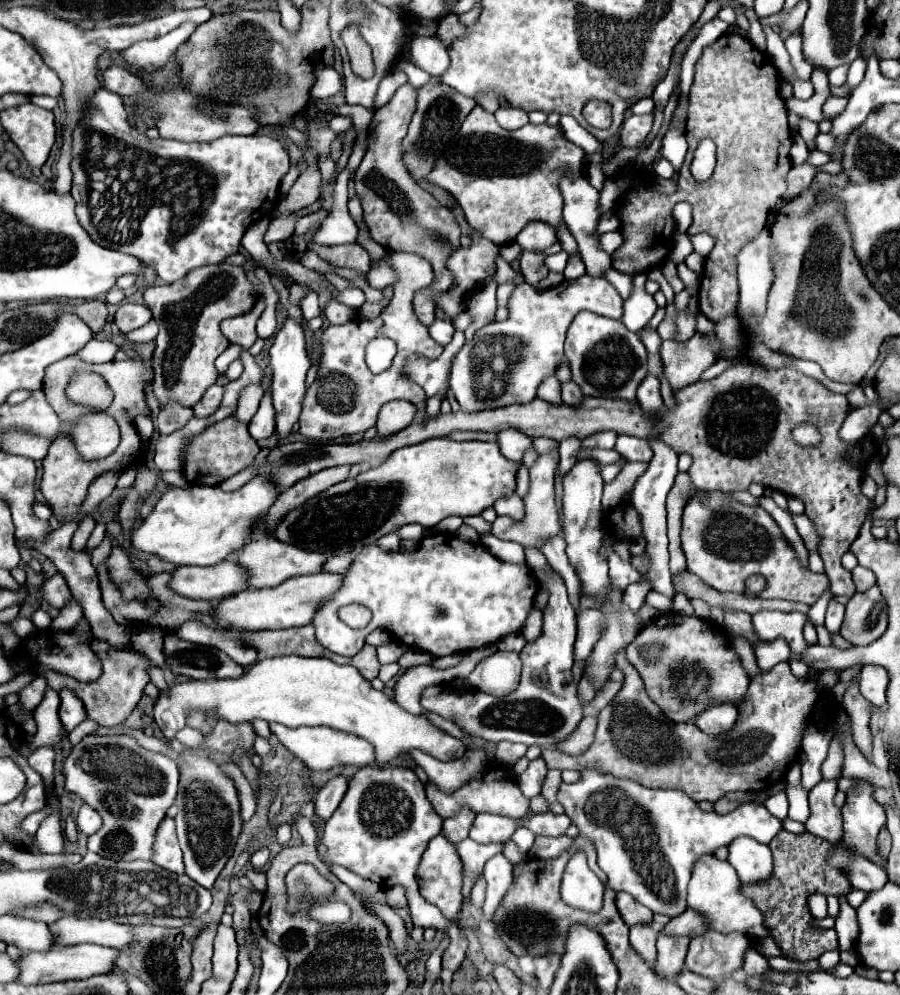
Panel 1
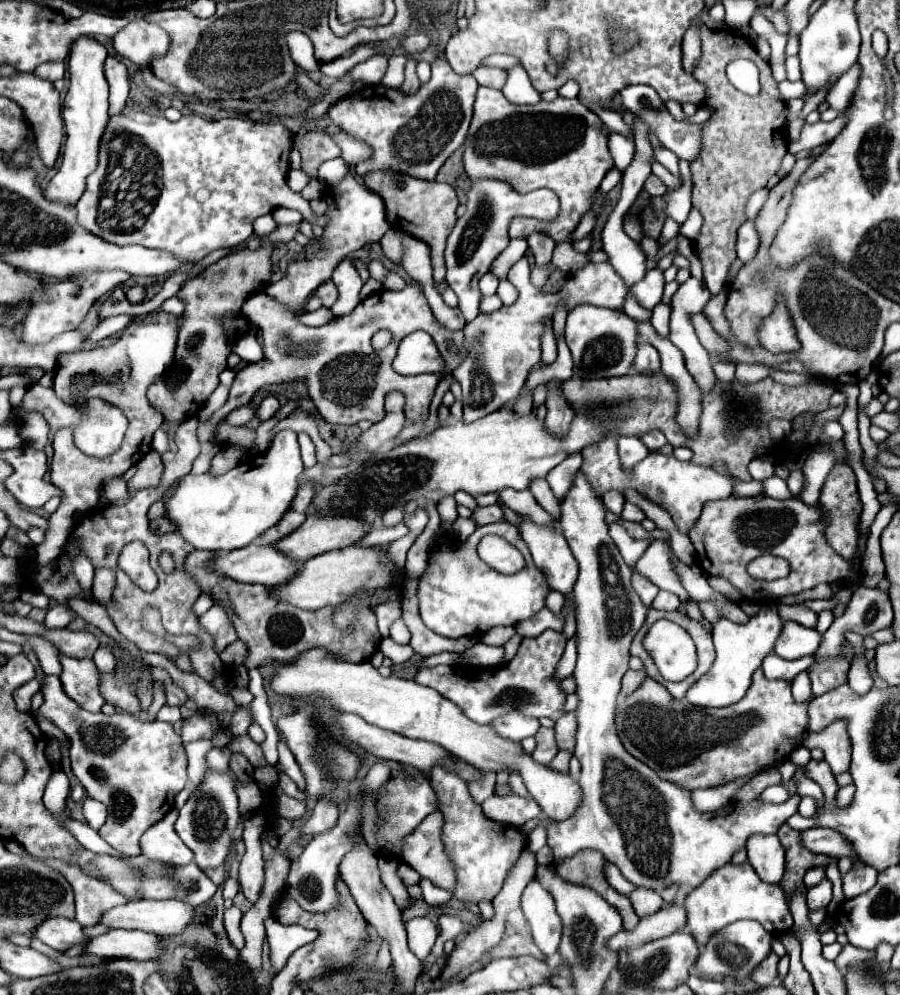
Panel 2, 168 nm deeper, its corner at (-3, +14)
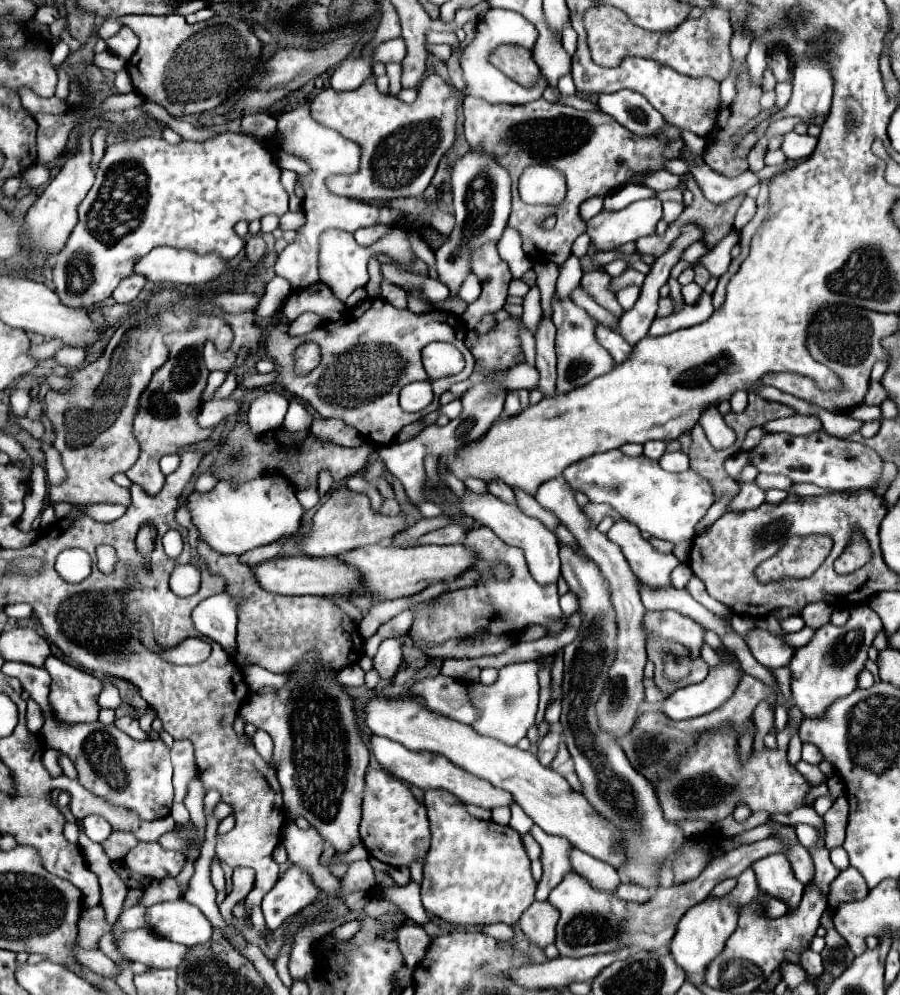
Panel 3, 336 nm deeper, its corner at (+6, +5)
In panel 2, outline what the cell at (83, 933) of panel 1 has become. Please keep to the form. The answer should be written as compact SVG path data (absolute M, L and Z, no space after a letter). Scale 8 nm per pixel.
M132 900L126 906L116 906L102 918L110 928L134 926L162 936L182 934L196 916L196 908L182 900Z

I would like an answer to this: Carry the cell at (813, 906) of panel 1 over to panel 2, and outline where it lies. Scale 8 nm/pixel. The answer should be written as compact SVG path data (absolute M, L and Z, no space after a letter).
M810 868L808 872L806 872L806 876L804 876L804 884L806 884L806 888L810 888L810 886L814 886L814 884L818 884L822 878L826 876L826 872L824 872L824 868Z

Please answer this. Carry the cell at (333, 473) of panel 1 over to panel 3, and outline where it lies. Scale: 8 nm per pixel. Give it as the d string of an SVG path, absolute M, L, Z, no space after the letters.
M283 541L265 545L265 547L257 547L257 549L253 549L253 551L247 551L245 555L241 555L239 561L245 563L245 565L249 565L249 567L253 567L253 565L259 565L259 563L263 563L263 561L267 561L267 559L277 557L279 551L281 551L281 547L283 547Z

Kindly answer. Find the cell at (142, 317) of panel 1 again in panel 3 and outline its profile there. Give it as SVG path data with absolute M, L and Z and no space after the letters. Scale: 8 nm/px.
M139 275L125 277L125 279L119 283L119 287L113 291L113 299L115 299L117 303L131 303L131 301L139 295L139 291L143 289L145 283L147 283L147 281L145 281L143 277L139 277Z

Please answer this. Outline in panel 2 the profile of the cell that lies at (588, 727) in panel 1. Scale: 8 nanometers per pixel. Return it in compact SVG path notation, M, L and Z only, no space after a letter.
M566 712L556 720L556 742L560 750L574 750L574 736L576 736L576 716L574 712Z

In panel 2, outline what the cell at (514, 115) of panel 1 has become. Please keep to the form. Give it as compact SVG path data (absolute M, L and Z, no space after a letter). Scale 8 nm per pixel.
M508 68L506 70L508 78L506 84L502 86L502 94L514 102L514 104L536 104L540 100L540 92L534 90L530 84L530 78L524 68Z

